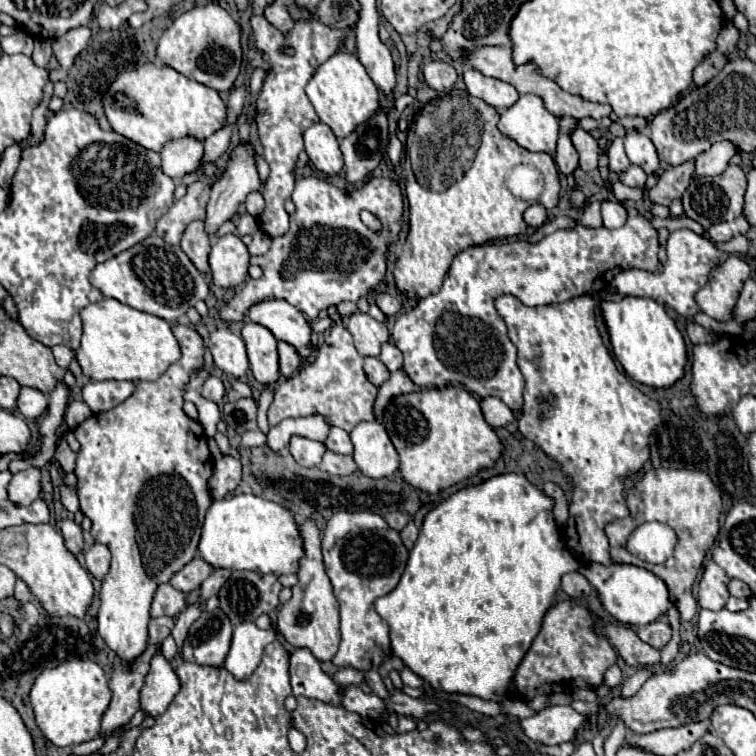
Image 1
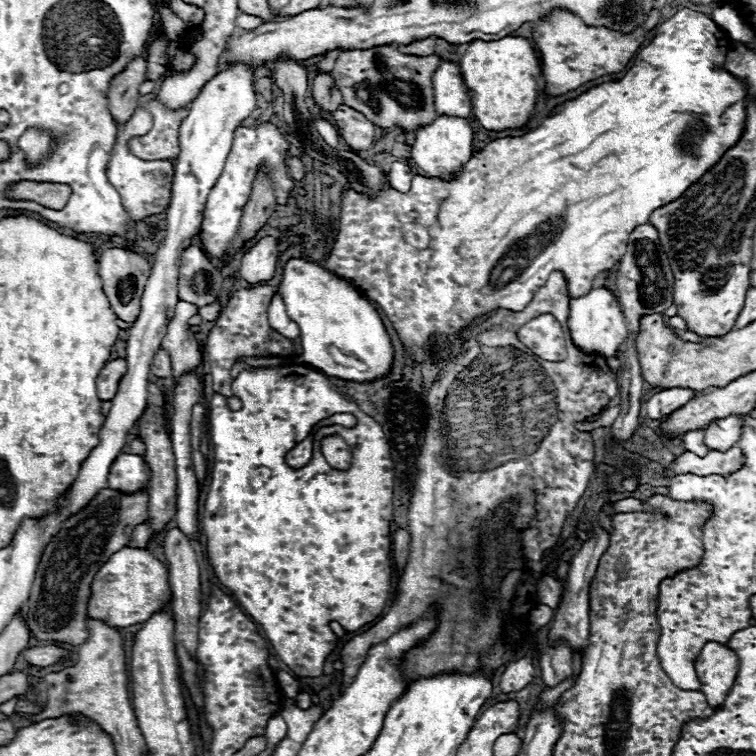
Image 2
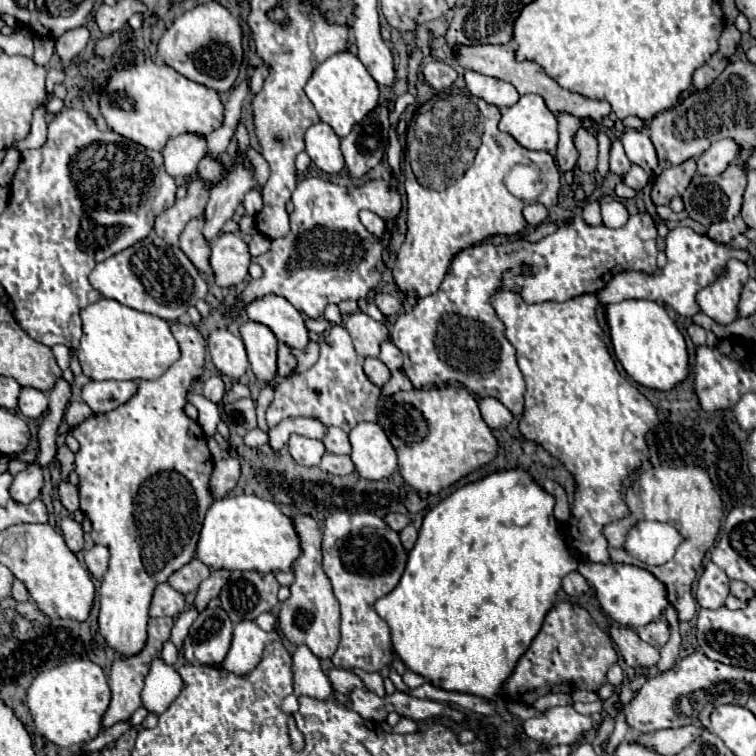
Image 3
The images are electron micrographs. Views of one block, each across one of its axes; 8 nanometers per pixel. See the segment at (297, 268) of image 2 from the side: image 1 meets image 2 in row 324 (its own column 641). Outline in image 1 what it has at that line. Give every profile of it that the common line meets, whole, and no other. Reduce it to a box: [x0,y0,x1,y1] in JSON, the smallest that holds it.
[596,294,688,388]

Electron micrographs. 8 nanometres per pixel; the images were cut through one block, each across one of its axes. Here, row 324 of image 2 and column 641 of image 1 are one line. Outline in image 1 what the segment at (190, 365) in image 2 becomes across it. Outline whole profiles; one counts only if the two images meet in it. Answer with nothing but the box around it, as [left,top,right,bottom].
[620,166,648,188]

